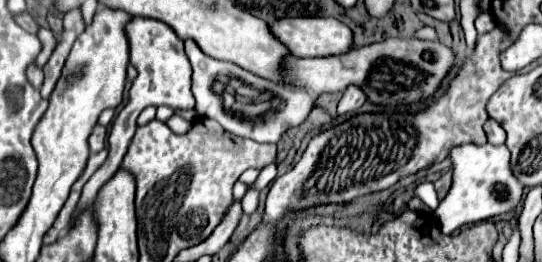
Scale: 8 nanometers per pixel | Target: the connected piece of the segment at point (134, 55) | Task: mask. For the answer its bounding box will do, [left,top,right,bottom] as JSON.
[70,18,194,224]

